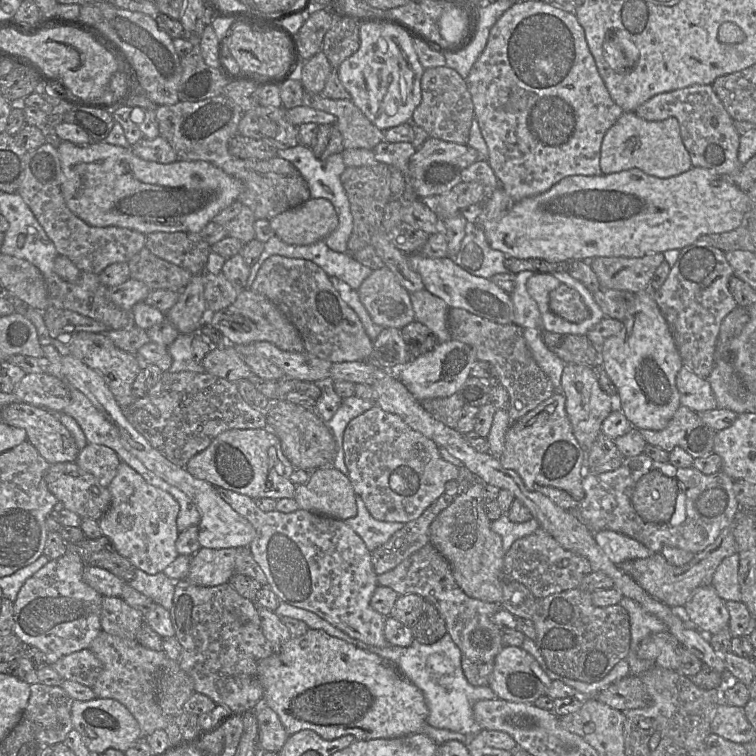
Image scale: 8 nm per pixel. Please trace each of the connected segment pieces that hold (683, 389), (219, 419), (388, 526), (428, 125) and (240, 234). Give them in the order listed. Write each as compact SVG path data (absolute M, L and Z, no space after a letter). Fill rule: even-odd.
M682 366L676 376L676 387L680 396L680 404L701 413L713 410L717 402L707 379L700 378Z
M162 372L160 380L147 391L146 397L157 407L158 418L143 409L127 410L126 416L153 448L181 468L225 431L267 428L265 413L251 407L242 398L238 383L207 372Z
M357 494L355 498L357 515L345 520L345 523L364 541L367 549L372 554L378 547L387 543L405 524L376 520L370 514L362 498Z
M447 66L427 68L421 78L421 93L422 100L413 113L412 124L423 128L432 138L468 144L475 112L466 81Z
M239 201L223 209L212 221L222 226L227 236L246 244L255 238L255 221L253 212Z

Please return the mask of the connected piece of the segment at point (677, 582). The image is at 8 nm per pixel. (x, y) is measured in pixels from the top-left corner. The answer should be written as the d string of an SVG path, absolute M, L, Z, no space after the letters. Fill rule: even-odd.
M729 526L722 530L712 544L694 554L693 558L683 566L669 564L660 553L642 559L628 560L617 566L648 595L674 610L682 611L687 600L697 588L710 584L713 574L722 560L735 553L737 553L737 545L732 526Z

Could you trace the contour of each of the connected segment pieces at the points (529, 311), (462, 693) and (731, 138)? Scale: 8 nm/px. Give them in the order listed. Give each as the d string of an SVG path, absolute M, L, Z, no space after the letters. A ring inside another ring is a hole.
M523 271L516 274L515 288L511 296L514 305L514 323L523 329L535 329L541 333L544 331L544 324L534 299L527 292L527 281L534 276L531 271Z
M284 601L280 602L274 612L279 617L291 617L301 620L310 629L323 630L332 637L339 638L357 648L392 661L398 671L422 691L429 710L427 723L435 728L448 729L466 736L474 736L480 730L473 714L474 703L479 700L493 700L498 698L489 685L473 686L467 681L462 670L461 651L448 633L431 645L421 644L414 639L408 647L395 645L377 647L351 638L314 612L292 606Z
M711 84L692 85L657 94L641 104L634 113L648 121L661 121L675 117L693 167L706 168L731 181L741 172L743 164L738 160L740 135L735 129L734 120L724 108Z

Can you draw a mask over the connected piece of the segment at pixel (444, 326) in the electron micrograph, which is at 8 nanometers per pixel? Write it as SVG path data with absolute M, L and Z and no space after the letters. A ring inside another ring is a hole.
M426 289L410 293L415 320L427 326L439 344L452 339L448 328L448 305Z

